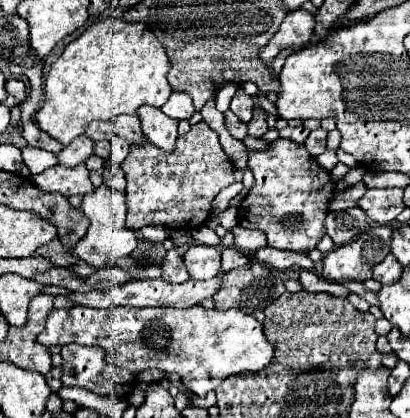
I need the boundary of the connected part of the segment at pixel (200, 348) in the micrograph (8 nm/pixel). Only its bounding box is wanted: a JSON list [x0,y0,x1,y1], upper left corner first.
[37,306,273,396]

